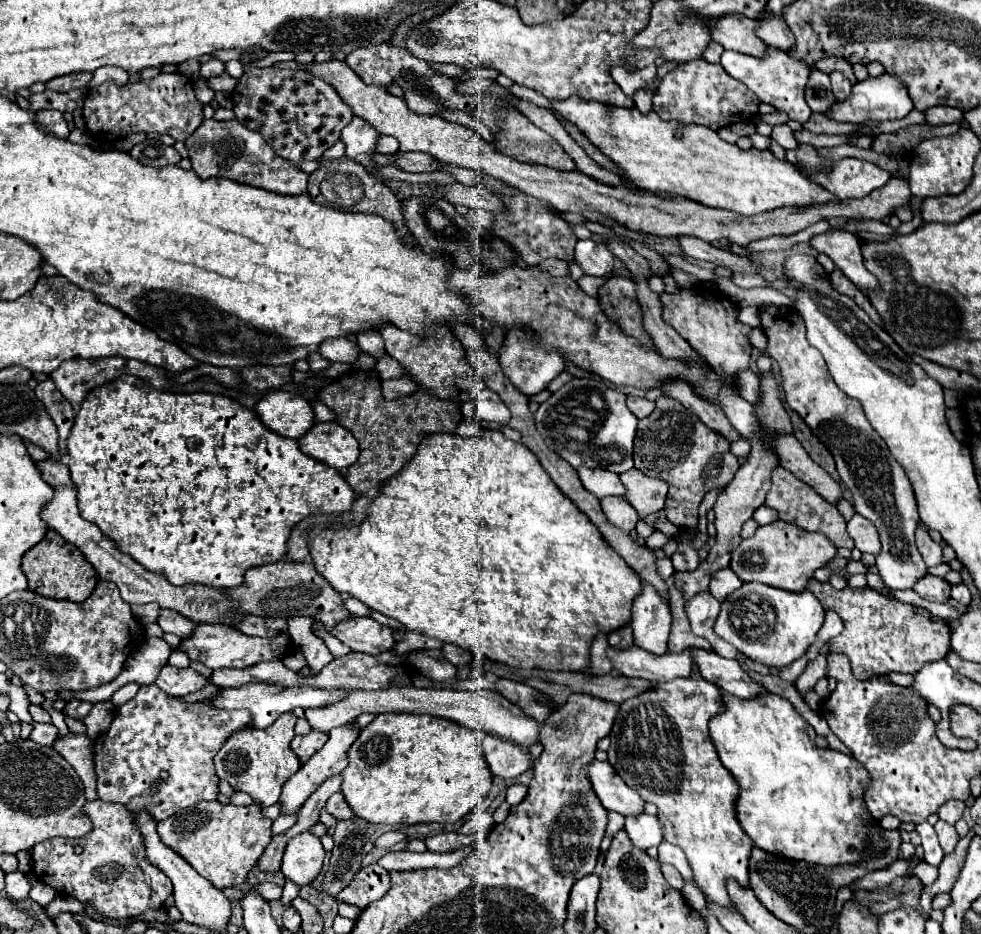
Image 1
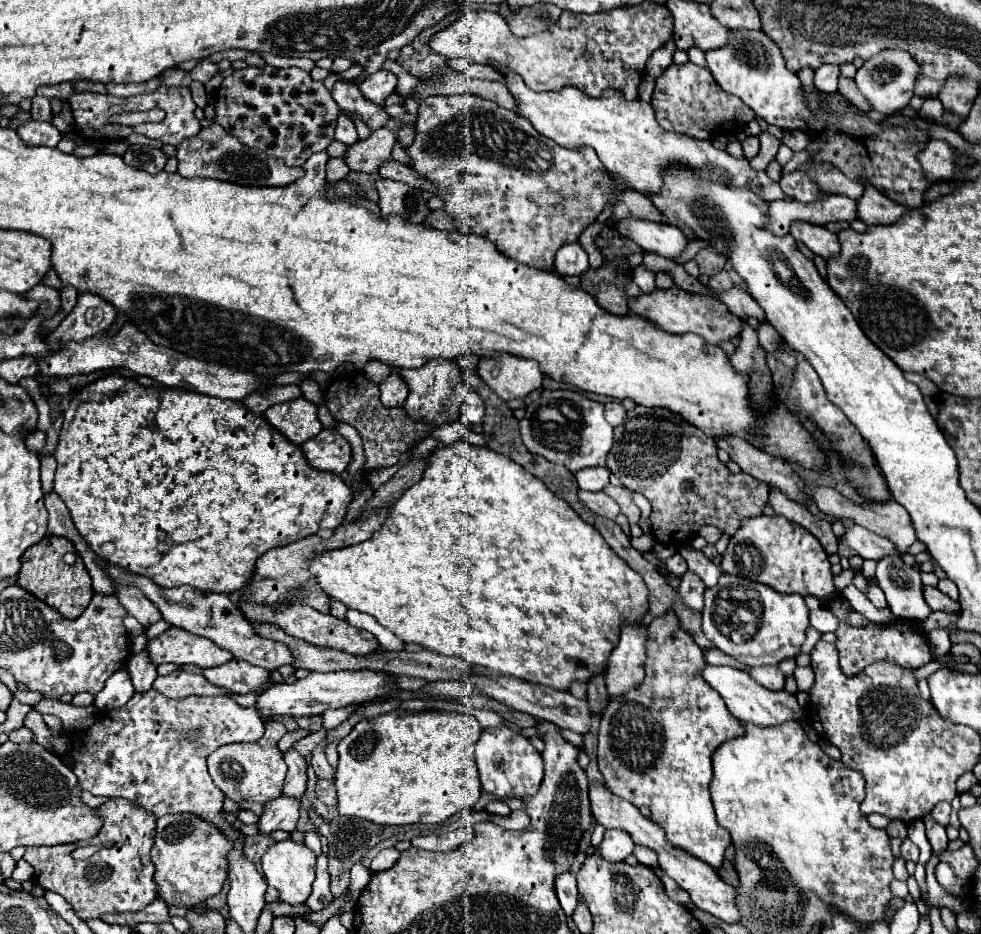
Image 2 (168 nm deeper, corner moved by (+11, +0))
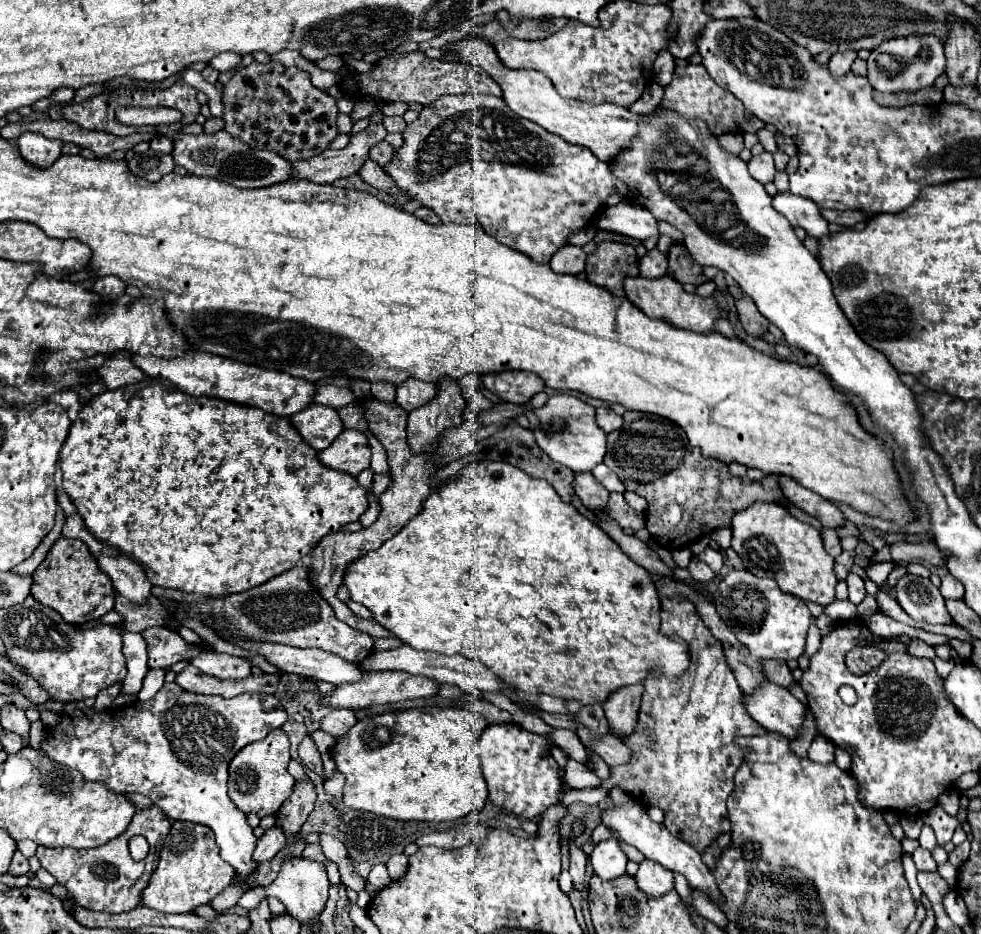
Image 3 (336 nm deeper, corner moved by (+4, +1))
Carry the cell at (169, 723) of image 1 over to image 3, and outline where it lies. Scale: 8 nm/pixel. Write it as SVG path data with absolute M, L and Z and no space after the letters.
M176 682L164 684L156 698L146 702L130 704L128 708L112 708L106 712L88 710L88 706L78 702L62 704L58 700L48 700L42 704L42 710L54 712L60 716L60 722L54 728L46 730L44 740L40 742L40 752L44 752L50 760L70 766L84 774L86 780L102 782L110 790L120 794L144 794L148 796L164 814L172 820L188 820L196 824L204 824L214 830L216 842L220 846L220 856L234 866L238 874L244 878L252 878L254 864L252 852L256 848L256 836L248 826L246 814L240 812L232 800L228 798L228 764L244 746L266 738L268 732L280 728L288 714L282 708L280 700L272 694L256 694L246 692L236 698L220 698L220 696L204 696L182 690Z

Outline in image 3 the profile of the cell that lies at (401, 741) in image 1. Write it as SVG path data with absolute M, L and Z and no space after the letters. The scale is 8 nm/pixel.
M412 708L362 718L334 746L338 772L346 778L344 804L402 821L445 822L482 810L488 798L480 768L478 738L488 722L466 708Z

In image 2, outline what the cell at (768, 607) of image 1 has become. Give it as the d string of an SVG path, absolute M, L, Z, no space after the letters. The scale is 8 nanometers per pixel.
M721 575L721 581L713 589L705 591L705 609L701 615L705 637L723 653L751 667L779 665L781 661L795 657L799 653L801 643L805 641L805 629L809 627L809 609L801 595L781 595L767 585L733 575Z

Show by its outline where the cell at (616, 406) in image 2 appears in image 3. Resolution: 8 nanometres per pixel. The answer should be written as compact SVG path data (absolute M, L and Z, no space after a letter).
M596 408L596 424L606 432L614 432L622 426L622 416L614 414L610 408Z

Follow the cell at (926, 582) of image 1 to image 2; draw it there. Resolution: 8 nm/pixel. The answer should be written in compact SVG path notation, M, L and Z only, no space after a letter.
M925 587L923 589L923 597L927 601L927 605L933 609L933 611L947 611L947 613L959 613L961 607L957 601L951 601L947 595L943 595L937 587Z

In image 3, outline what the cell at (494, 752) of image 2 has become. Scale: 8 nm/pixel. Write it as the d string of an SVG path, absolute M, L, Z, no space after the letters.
M490 724L480 736L482 770L488 784L488 800L526 820L544 814L552 804L560 802L562 782L558 776L558 764L550 754L550 740L546 736L524 730L522 726L510 724Z

